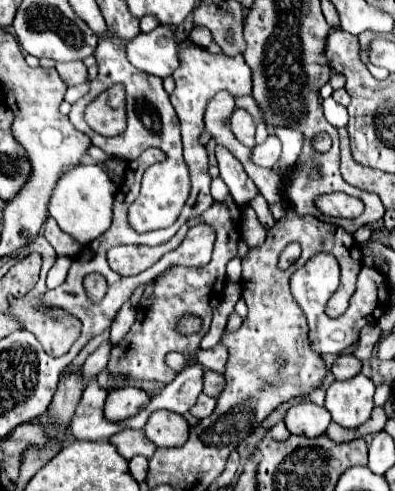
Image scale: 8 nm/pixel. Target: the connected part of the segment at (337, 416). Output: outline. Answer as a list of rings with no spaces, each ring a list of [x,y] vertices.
[[[355,375],[347,381],[335,381],[327,389],[325,407],[341,427],[359,427],[373,411],[375,383],[365,375]]]

